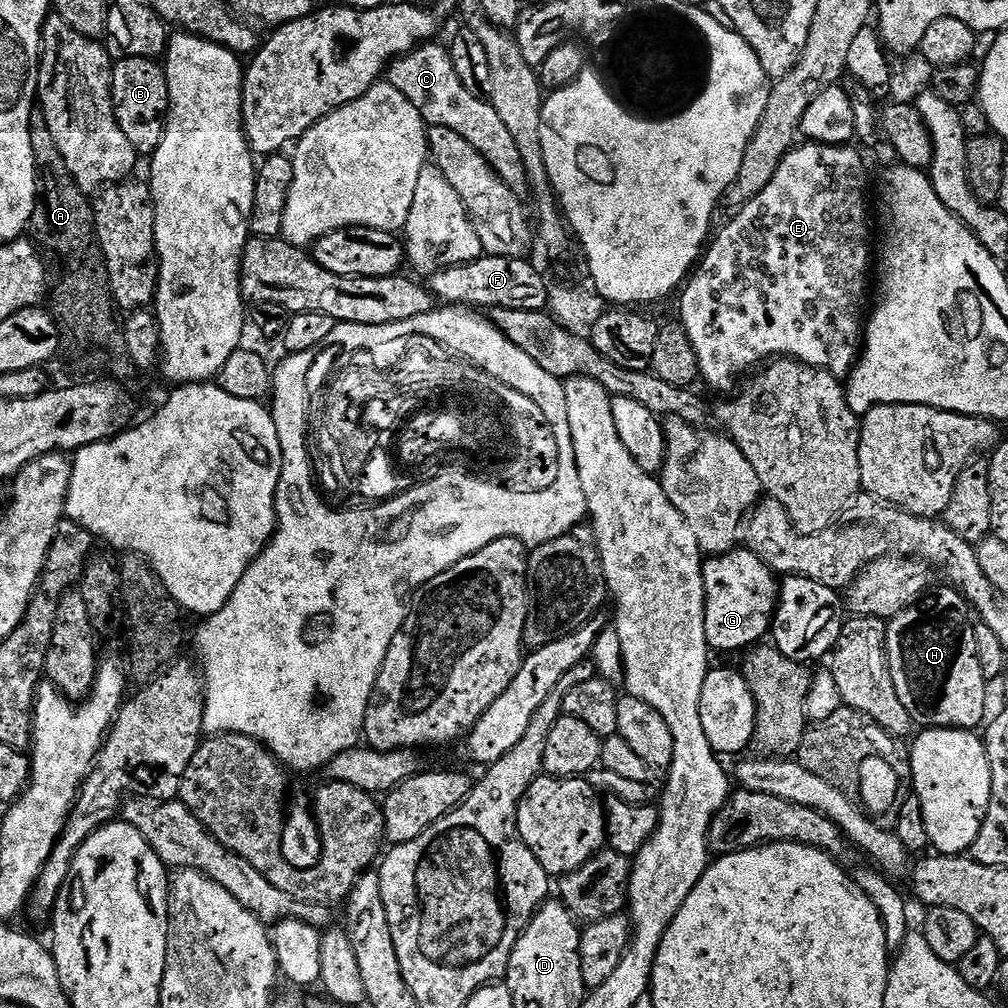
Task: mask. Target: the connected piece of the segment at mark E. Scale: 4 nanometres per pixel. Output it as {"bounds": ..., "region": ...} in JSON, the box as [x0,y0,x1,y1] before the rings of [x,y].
{"bounds":[678,142,872,393],"region":[[[804,142],[787,152],[770,186],[766,186],[766,190],[754,197],[737,216],[731,217],[720,233],[715,233],[716,241],[714,236],[690,279],[683,285],[679,293],[678,323],[686,330],[690,346],[694,346],[694,354],[698,354],[700,380],[708,383],[714,391],[731,393],[753,369],[773,358],[800,360],[811,368],[824,368],[837,378],[847,377],[851,373],[862,351],[862,325],[866,320],[864,295],[868,292],[868,267],[872,264],[872,244],[868,239],[872,236],[872,228],[868,225],[868,172],[864,169],[863,158],[854,149],[846,147],[839,143]]]}

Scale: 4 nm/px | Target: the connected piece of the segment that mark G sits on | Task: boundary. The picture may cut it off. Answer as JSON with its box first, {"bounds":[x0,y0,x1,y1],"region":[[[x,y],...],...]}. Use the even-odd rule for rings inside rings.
{"bounds":[704,546,778,653],"region":[[[740,546],[704,560],[704,625],[706,642],[713,653],[751,649],[769,635],[776,614],[778,576],[758,558]]]}

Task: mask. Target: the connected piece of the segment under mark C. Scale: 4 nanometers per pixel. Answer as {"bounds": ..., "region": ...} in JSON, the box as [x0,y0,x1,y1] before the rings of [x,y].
{"bounds":[386,42,526,194],"region":[[[429,42],[420,45],[412,52],[407,52],[397,60],[392,61],[386,69],[386,80],[401,94],[406,94],[410,102],[414,102],[414,110],[422,114],[425,125],[437,128],[446,126],[446,130],[454,130],[454,134],[462,134],[482,158],[495,172],[501,176],[506,186],[520,194],[525,191],[526,181],[522,154],[518,154],[518,146],[511,136],[510,130],[498,118],[498,110],[487,99],[472,96],[466,86],[462,86],[462,78],[454,70],[452,53],[440,42]]]}

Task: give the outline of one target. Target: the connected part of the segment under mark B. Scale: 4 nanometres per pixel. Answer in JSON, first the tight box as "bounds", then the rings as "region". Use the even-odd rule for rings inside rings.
{"bounds":[112,56,168,154],"region":[[[124,56],[112,66],[112,109],[116,115],[122,134],[134,146],[137,154],[151,154],[158,150],[164,137],[164,126],[168,123],[168,83],[163,67],[156,60],[147,60],[137,56]]]}

